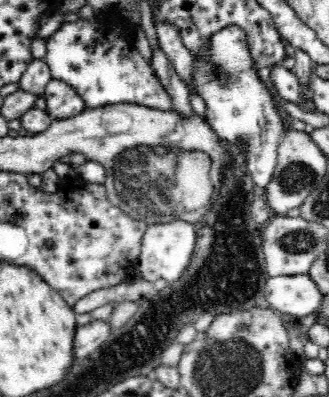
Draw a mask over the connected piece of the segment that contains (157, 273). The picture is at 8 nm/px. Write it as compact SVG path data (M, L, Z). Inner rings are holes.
M173 219L166 223L153 223L148 225L142 238L141 254L138 257L138 270L142 278L148 281L163 280L175 281L185 274L195 254L197 244L197 231L191 222Z

